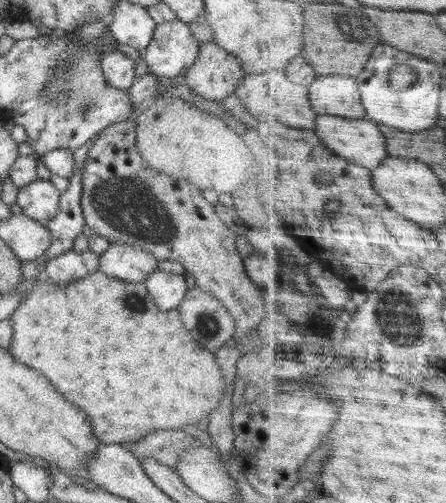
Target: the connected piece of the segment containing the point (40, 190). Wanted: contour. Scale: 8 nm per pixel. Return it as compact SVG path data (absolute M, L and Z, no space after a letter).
M36 179L19 188L16 202L24 215L38 222L48 222L59 210L59 191L49 179Z

